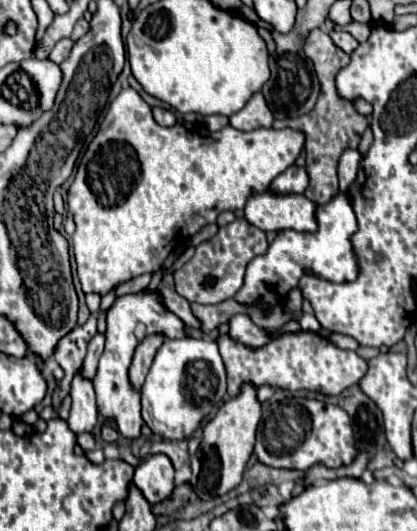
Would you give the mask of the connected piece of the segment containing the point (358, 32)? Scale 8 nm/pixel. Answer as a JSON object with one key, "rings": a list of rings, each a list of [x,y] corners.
{"rings":[[[357,21],[345,25],[343,29],[347,29],[359,43],[363,43],[369,37],[369,33],[371,33],[371,25],[369,23],[357,23]]]}

